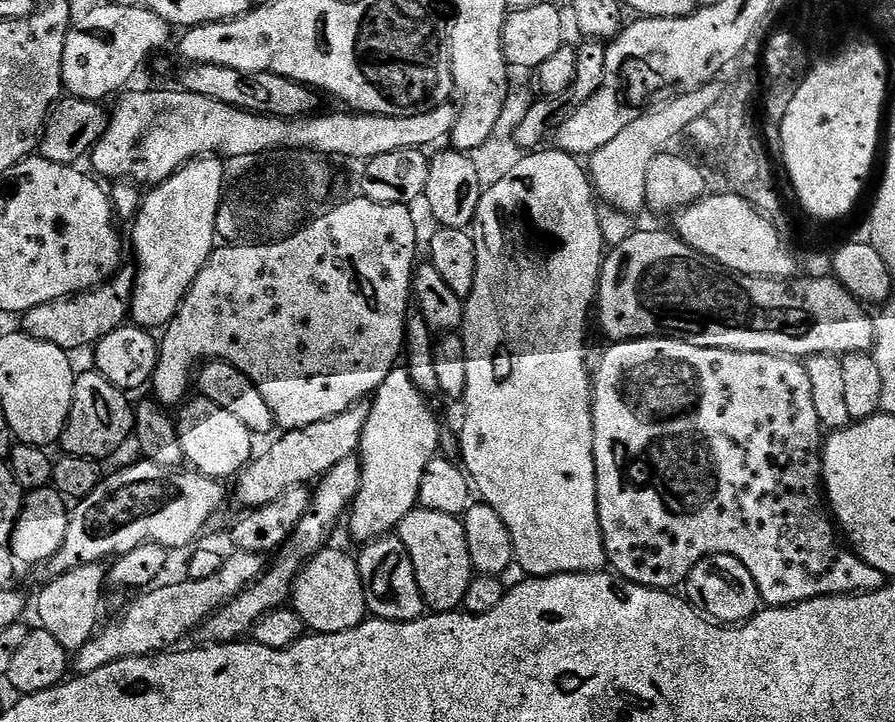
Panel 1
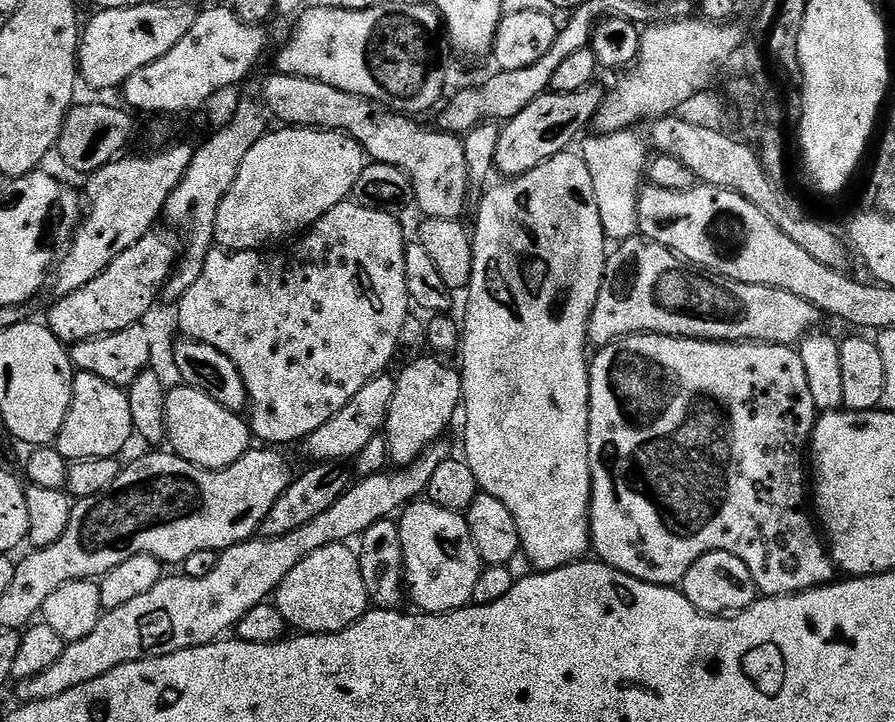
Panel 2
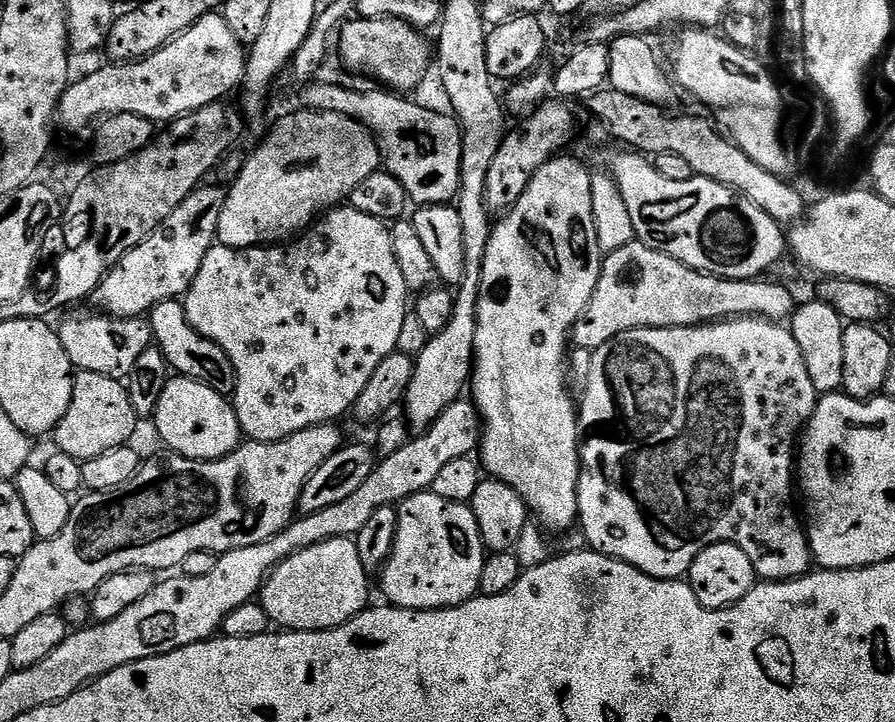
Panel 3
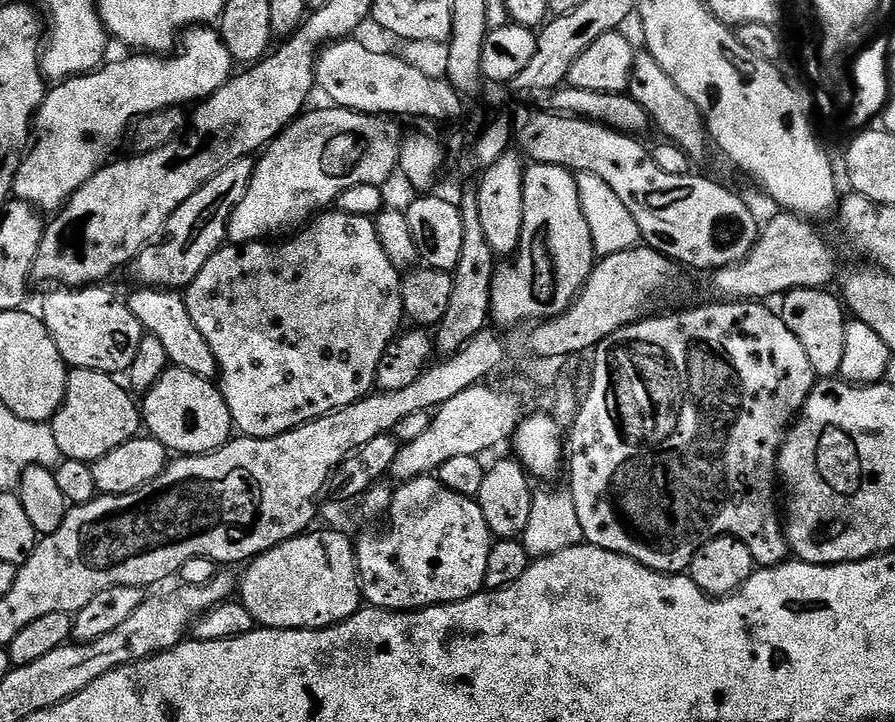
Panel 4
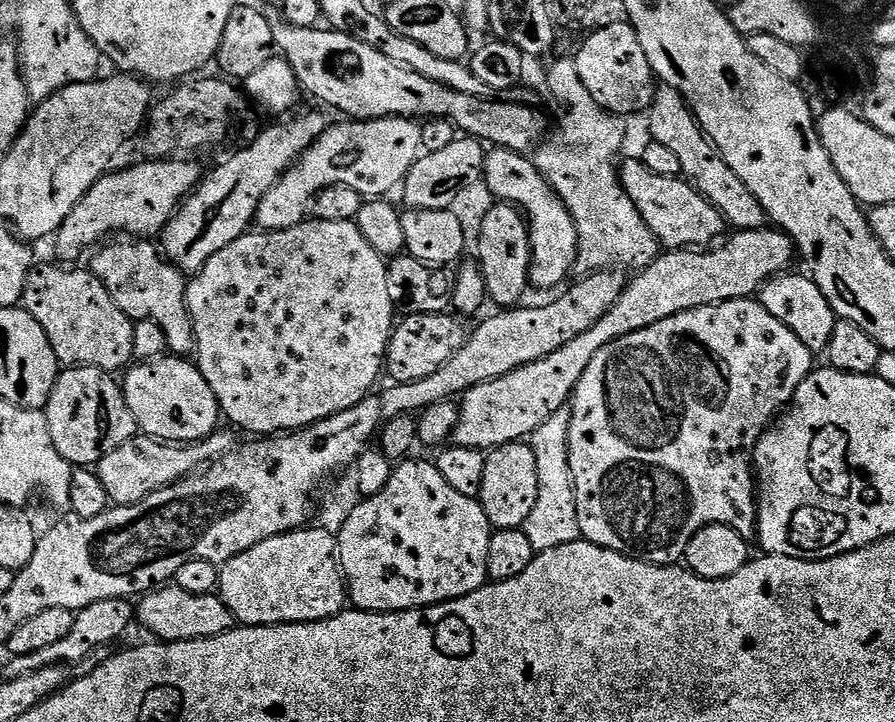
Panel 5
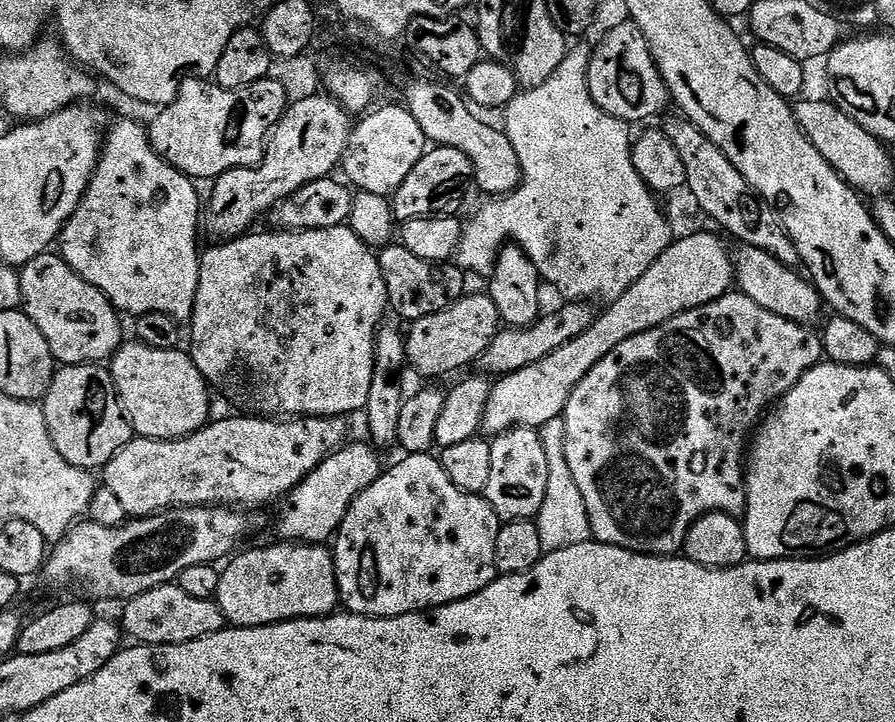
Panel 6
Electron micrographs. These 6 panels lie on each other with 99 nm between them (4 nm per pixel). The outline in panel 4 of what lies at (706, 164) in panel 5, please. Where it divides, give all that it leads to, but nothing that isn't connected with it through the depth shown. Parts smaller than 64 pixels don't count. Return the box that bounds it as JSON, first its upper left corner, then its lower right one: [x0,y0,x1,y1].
[630,50,710,162]

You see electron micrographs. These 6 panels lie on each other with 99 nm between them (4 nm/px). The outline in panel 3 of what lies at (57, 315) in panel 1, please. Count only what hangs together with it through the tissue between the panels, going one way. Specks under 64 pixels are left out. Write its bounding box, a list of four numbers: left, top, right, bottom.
[90,186,226,320]

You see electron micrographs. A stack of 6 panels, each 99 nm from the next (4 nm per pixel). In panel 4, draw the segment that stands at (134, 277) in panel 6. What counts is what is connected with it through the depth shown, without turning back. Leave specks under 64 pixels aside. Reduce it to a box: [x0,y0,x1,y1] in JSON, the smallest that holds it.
[127,286,218,381]

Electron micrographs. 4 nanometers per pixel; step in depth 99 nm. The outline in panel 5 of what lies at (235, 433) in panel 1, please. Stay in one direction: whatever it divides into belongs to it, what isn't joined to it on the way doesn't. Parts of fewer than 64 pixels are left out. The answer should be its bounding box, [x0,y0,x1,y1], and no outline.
[122,354,222,446]

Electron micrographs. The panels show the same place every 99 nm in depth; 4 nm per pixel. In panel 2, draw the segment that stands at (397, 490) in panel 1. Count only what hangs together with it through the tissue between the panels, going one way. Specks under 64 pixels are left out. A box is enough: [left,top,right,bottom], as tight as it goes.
[382,355,464,466]

